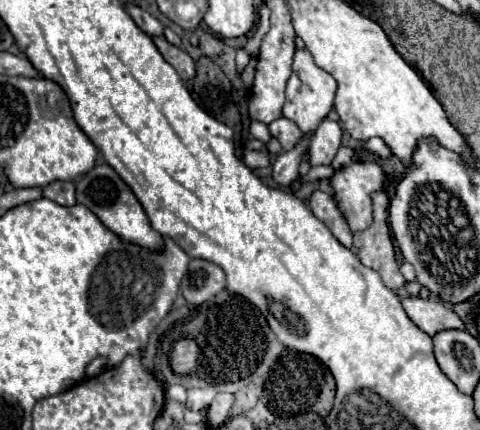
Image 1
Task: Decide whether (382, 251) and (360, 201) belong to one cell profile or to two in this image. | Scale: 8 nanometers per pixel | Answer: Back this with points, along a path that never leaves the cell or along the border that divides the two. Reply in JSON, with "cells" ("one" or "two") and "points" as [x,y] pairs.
{"cells":"two","points":[[353,232],[367,229],[373,223],[373,205],[371,196]]}

